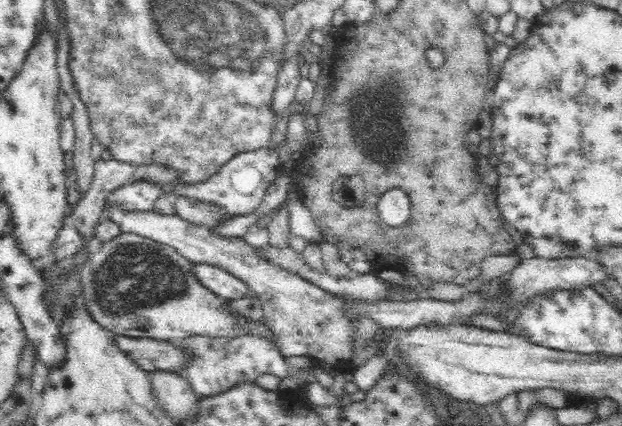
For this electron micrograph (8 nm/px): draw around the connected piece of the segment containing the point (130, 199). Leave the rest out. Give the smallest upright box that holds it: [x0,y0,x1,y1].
[113,178,165,212]

